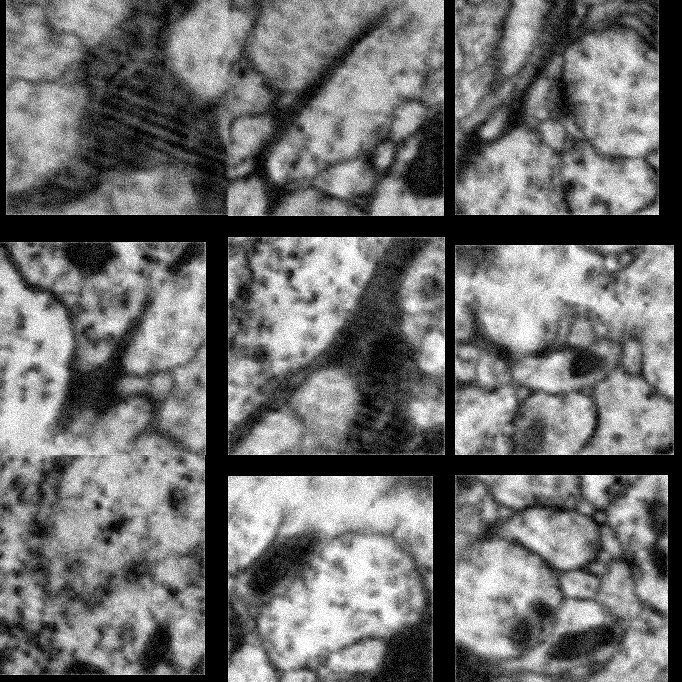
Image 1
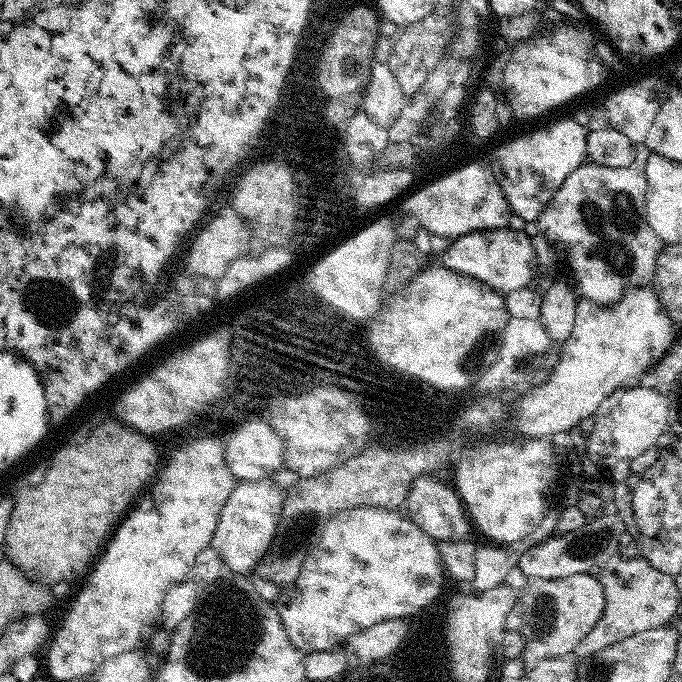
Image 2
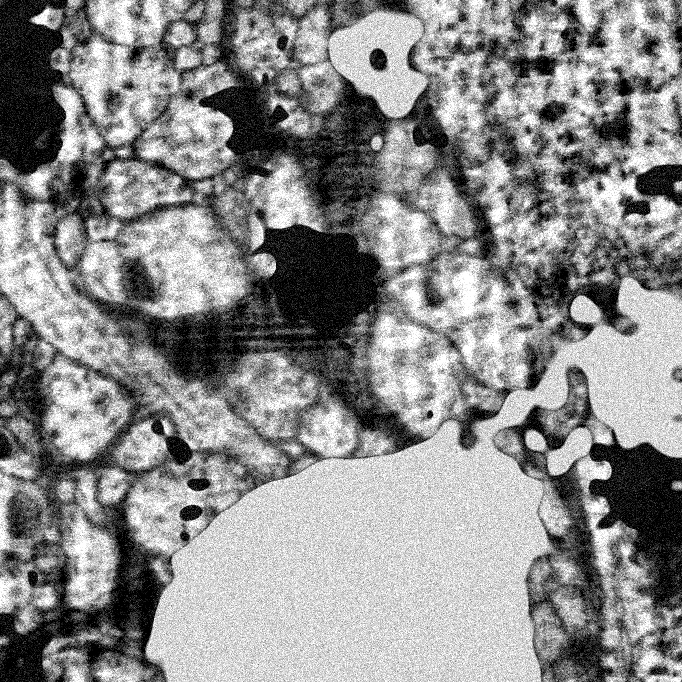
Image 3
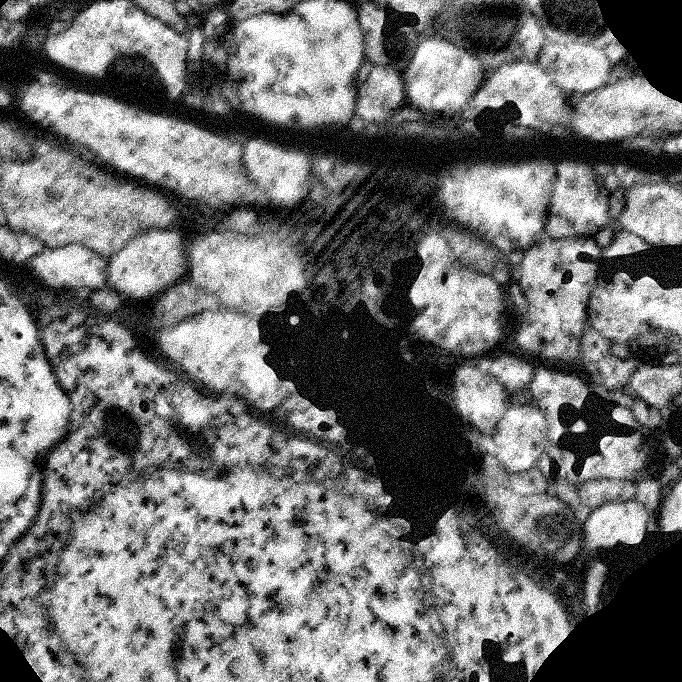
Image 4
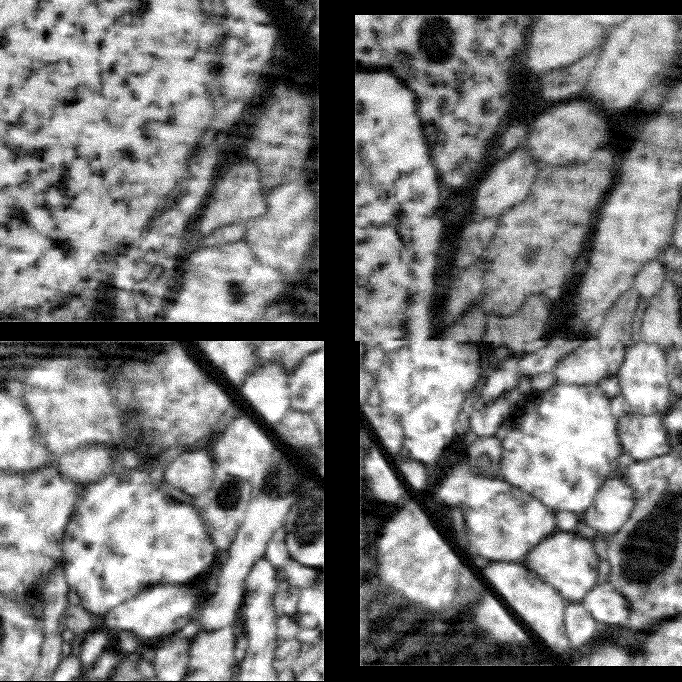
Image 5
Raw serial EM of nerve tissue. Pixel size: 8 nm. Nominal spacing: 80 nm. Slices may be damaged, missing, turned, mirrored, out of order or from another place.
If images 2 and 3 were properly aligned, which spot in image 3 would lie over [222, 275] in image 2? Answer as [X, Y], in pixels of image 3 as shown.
[442, 231]

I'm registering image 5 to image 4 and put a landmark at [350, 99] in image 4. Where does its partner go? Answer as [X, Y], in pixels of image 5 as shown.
[158, 486]

